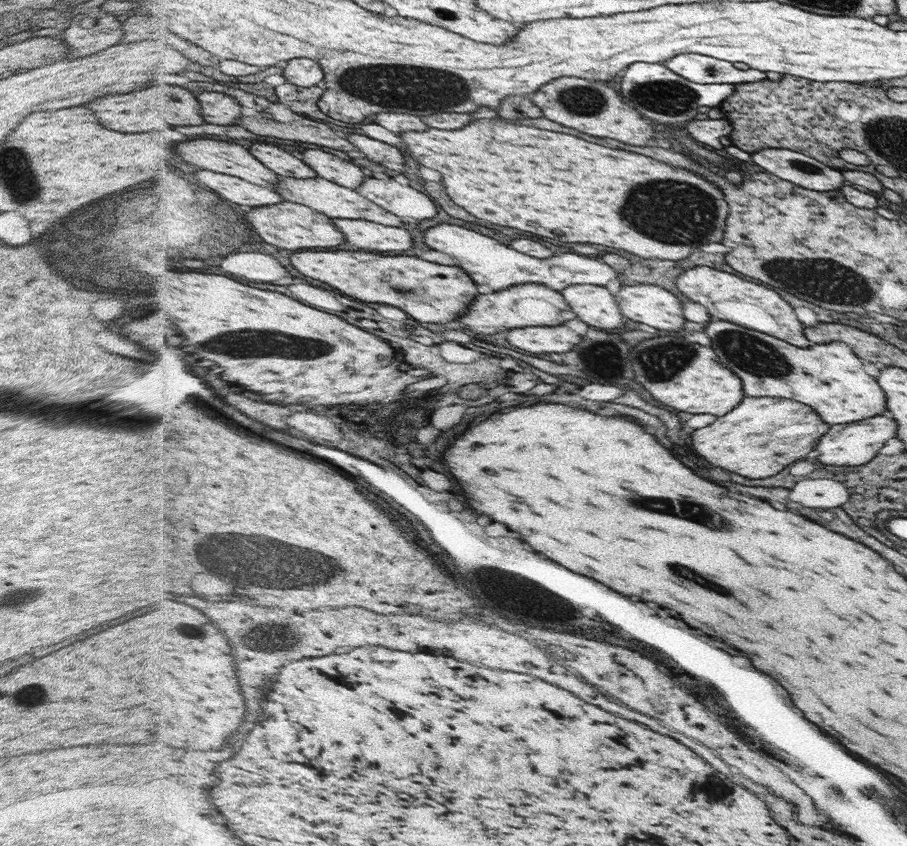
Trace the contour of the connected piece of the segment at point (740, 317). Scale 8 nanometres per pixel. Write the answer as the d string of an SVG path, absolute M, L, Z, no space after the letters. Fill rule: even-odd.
M694 266L682 272L676 279L676 284L686 298L706 306L706 310L720 320L730 320L732 324L742 324L744 328L754 328L755 331L769 333L770 336L778 337L798 348L808 348L813 345L811 340L805 337L806 327L798 322L794 308L770 287L760 286L760 282L752 284L725 271Z

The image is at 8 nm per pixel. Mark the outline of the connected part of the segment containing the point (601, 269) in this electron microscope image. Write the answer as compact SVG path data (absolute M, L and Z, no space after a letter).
M438 224L428 228L424 234L425 249L438 250L454 258L454 264L461 268L476 285L486 284L490 290L498 292L517 286L517 284L545 284L548 288L561 291L574 284L602 284L606 286L610 280L618 278L616 270L600 260L576 256L576 254L562 254L538 260L538 257L526 256L526 253L516 252L517 249L508 248L494 238L478 234L468 228L460 228L454 224Z

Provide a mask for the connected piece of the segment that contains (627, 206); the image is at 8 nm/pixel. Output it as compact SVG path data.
M492 118L468 124L458 132L430 128L426 132L405 132L401 137L422 166L442 174L446 194L458 206L498 226L518 228L556 242L602 244L640 258L660 260L682 260L698 244L722 242L728 229L730 204L718 184L690 169L592 144L578 136L516 126Z

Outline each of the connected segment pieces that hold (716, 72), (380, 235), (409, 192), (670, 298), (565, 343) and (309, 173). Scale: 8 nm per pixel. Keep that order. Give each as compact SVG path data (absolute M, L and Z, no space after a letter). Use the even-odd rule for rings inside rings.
M680 54L672 60L666 60L664 64L670 64L678 76L698 84L740 84L753 83L766 79L766 72L753 68L740 70L730 62L714 60L700 54Z
M334 219L350 244L374 252L404 252L412 249L412 237L404 228L378 224L370 220Z
M368 177L357 189L382 208L398 214L406 223L434 218L438 214L434 202L404 182L406 180L395 177Z
M638 284L638 286L624 286L618 292L618 304L622 304L625 318L648 324L658 330L680 330L685 326L682 314L682 302L672 292L652 286L652 284Z
M566 325L552 326L552 328L518 328L512 330L510 342L532 354L568 352L580 342L580 336L570 328L566 328Z
M254 143L249 147L252 154L259 158L268 168L282 177L299 179L318 178L319 174L300 155L286 151L275 144Z

